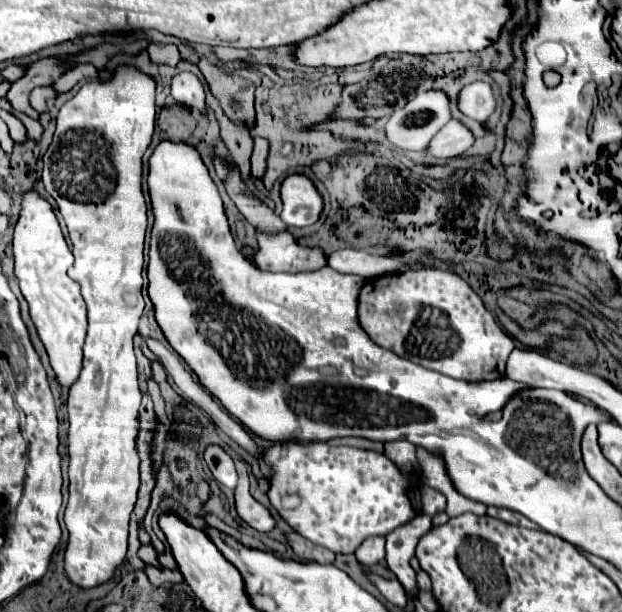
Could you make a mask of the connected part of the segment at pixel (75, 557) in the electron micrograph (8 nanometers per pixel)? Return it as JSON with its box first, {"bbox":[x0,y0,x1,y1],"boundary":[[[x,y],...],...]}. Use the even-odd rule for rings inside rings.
{"bbox":[42,67,156,587],"boundary":[[[120,67],[114,77],[106,83],[98,83],[96,79],[86,83],[78,95],[74,99],[70,99],[68,103],[64,103],[64,107],[60,107],[58,111],[58,121],[56,121],[56,133],[54,139],[48,147],[48,151],[44,153],[42,161],[44,161],[44,169],[42,169],[42,181],[52,181],[50,185],[46,185],[48,193],[56,199],[58,203],[58,211],[62,213],[66,227],[68,227],[68,235],[72,241],[72,253],[74,253],[74,267],[70,269],[70,277],[82,287],[82,297],[88,305],[88,337],[84,343],[84,361],[82,361],[82,371],[80,377],[74,381],[74,385],[70,387],[70,397],[68,397],[68,455],[70,455],[70,467],[68,467],[68,477],[70,477],[70,499],[68,499],[68,507],[64,513],[64,521],[68,525],[70,531],[70,541],[66,547],[66,573],[68,579],[78,585],[78,587],[96,587],[102,585],[104,581],[108,581],[116,567],[124,561],[126,557],[126,547],[128,547],[128,519],[130,513],[134,509],[136,503],[136,493],[138,493],[138,485],[140,485],[140,457],[136,453],[136,435],[138,435],[138,425],[140,425],[140,401],[142,401],[142,391],[138,387],[138,371],[136,371],[136,357],[134,357],[134,349],[132,349],[132,339],[138,331],[138,321],[140,315],[144,311],[144,299],[142,299],[142,265],[144,265],[144,235],[146,235],[146,227],[148,227],[148,219],[146,219],[146,199],[142,193],[142,157],[152,141],[152,133],[154,133],[154,125],[156,125],[156,105],[154,105],[154,91],[156,91],[156,83],[152,77],[140,73],[134,67]],[[108,193],[104,197],[102,203],[94,203],[90,201],[90,197]]]}

